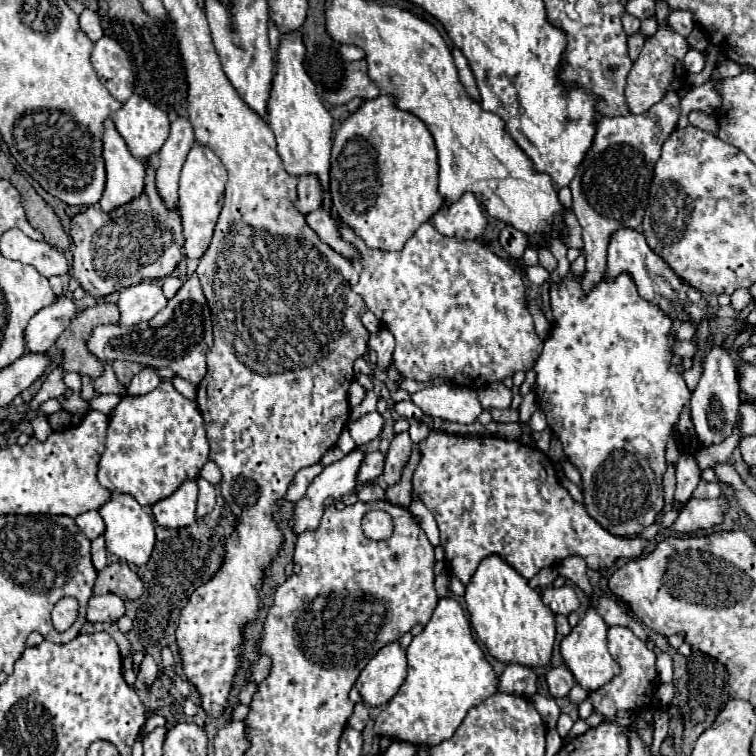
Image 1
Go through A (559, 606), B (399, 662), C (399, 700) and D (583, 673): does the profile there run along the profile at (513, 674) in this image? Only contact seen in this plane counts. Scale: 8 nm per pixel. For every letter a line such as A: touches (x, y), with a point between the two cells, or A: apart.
A: apart
B: apart
C: touches (498, 684)
D: apart

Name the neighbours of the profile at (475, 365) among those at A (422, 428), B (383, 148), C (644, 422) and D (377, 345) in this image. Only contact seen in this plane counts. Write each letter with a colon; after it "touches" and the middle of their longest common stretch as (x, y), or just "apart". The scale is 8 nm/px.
A: apart
B: touches (381, 248)
C: touches (540, 354)
D: touches (393, 339)

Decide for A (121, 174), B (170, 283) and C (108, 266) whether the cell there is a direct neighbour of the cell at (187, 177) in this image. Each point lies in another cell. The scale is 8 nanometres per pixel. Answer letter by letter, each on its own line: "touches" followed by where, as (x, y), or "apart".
A: apart
B: apart
C: touches (182, 233)

